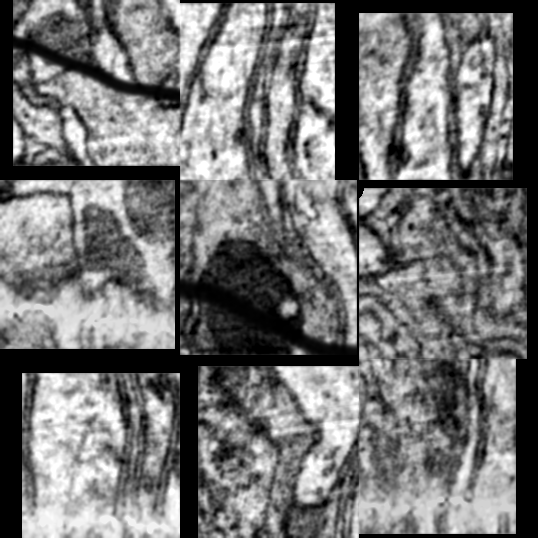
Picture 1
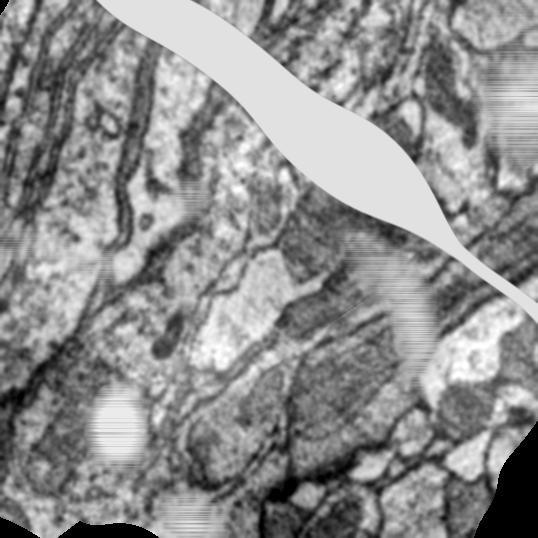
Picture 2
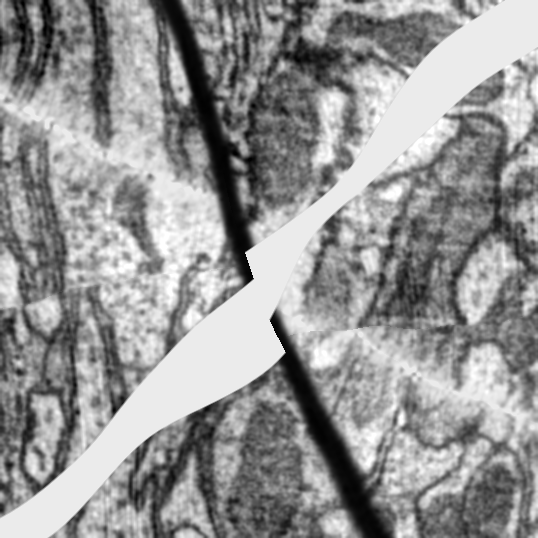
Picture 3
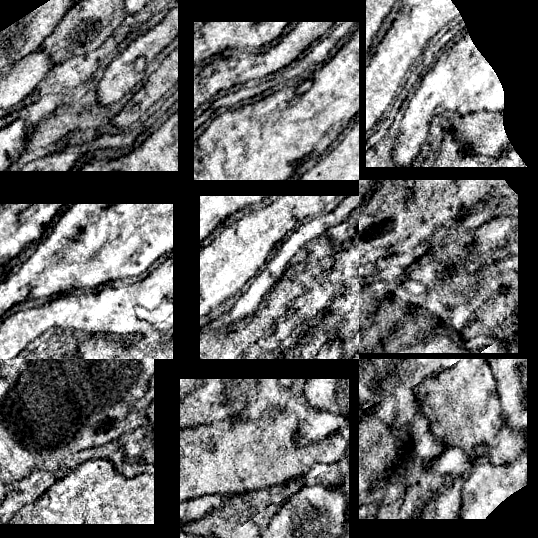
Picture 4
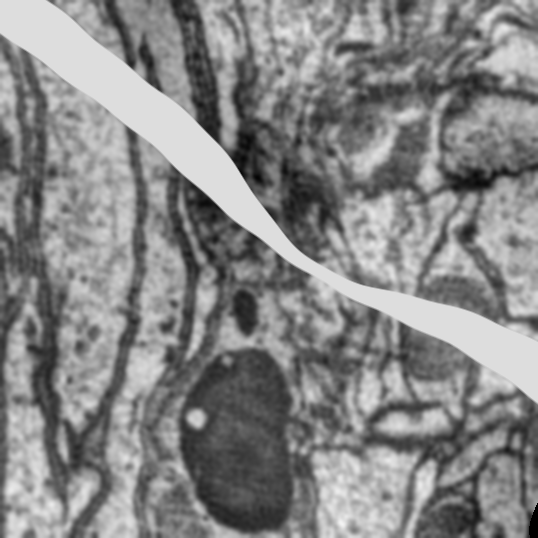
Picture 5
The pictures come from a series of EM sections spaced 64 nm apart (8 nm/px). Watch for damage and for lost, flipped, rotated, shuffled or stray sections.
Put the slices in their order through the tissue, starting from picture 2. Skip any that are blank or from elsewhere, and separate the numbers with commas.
2, 3, 4, 1, 5

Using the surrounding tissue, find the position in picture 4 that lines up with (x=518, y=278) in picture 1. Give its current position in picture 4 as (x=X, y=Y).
(x=473, y=242)

